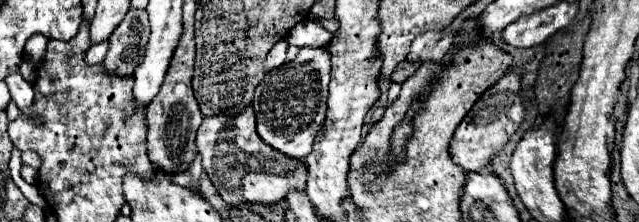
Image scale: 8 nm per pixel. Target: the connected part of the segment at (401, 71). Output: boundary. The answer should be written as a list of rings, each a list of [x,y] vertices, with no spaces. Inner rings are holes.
[[[407,60],[405,62],[401,62],[397,68],[395,68],[395,72],[391,74],[391,80],[393,82],[397,82],[397,84],[403,84],[409,76],[413,76],[415,74],[415,68],[413,68],[413,64],[409,64]]]

